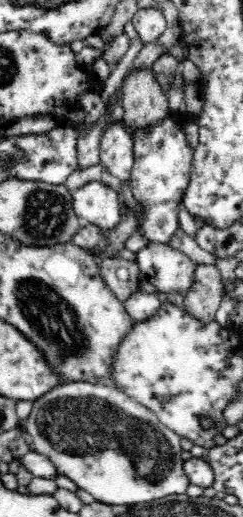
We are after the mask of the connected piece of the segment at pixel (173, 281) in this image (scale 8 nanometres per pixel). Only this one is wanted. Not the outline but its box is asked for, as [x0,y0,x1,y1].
[136,242,199,296]

